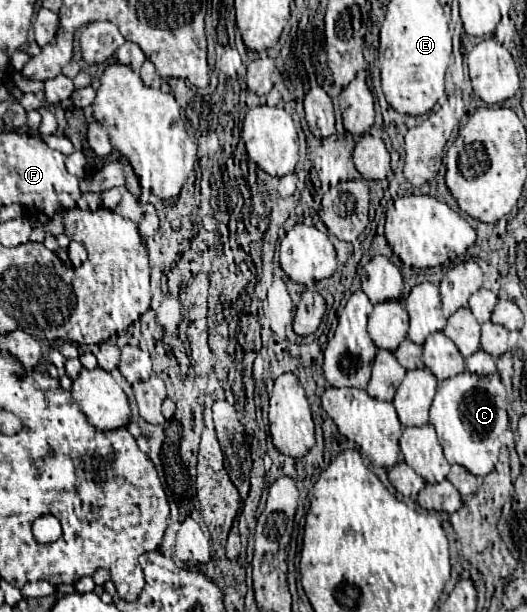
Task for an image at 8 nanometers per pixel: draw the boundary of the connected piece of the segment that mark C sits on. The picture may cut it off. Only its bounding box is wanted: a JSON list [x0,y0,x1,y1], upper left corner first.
[430,371,508,477]

